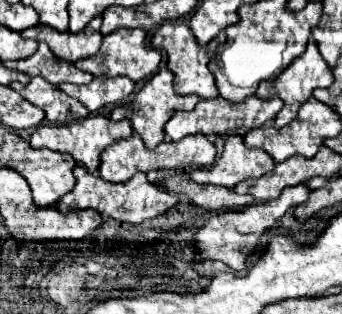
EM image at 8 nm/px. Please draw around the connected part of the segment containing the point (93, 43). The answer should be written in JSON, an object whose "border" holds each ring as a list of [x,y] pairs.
{"border":[[[96,16],[92,22],[86,24],[84,30],[78,34],[72,32],[58,32],[52,26],[36,24],[24,32],[20,32],[24,38],[34,38],[38,42],[46,42],[50,50],[66,62],[76,62],[78,58],[86,58],[96,54],[96,50],[102,44],[102,32],[100,32],[102,18]]]}

